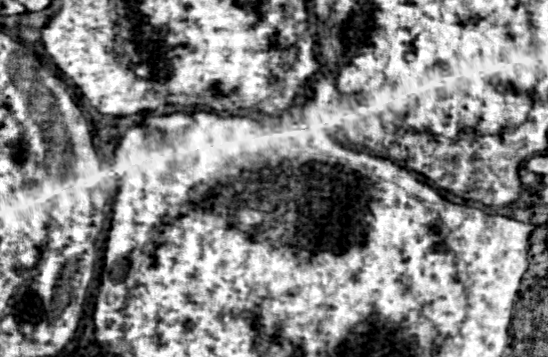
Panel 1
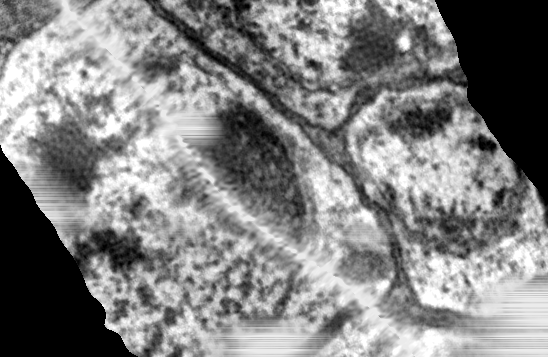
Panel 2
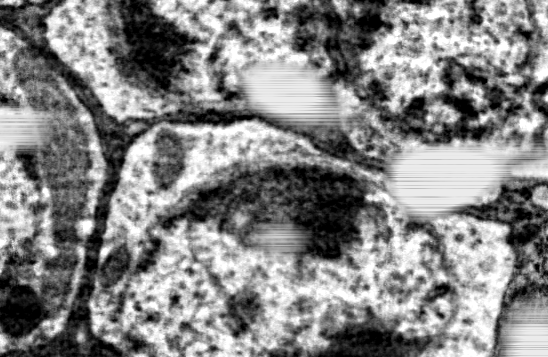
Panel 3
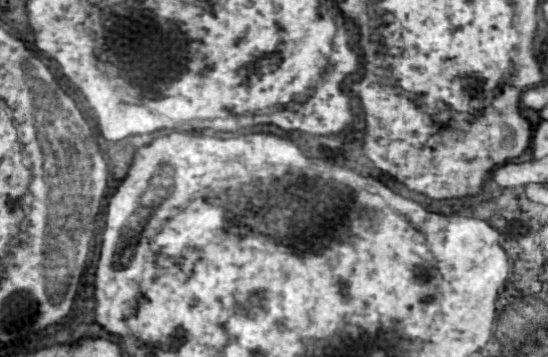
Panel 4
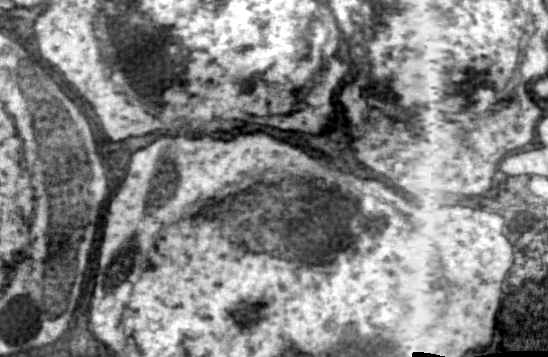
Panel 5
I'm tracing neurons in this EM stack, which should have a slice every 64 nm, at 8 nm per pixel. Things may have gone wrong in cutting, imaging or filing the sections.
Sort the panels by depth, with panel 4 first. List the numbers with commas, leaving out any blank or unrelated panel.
4, 5, 3, 1, 2

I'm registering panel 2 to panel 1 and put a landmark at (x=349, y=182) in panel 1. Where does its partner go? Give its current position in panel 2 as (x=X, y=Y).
(x=245, y=127)

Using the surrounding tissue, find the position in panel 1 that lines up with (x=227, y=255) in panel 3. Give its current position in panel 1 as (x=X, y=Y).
(x=235, y=253)

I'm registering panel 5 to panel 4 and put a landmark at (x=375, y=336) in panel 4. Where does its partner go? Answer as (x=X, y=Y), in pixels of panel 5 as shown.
(x=376, y=345)

